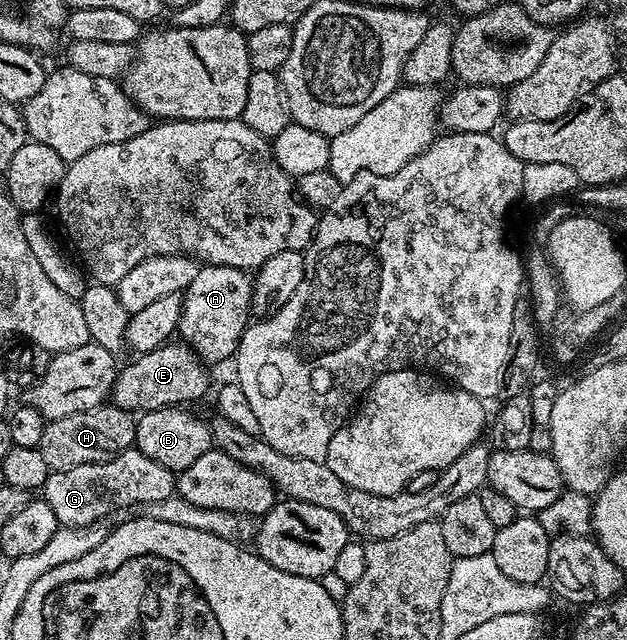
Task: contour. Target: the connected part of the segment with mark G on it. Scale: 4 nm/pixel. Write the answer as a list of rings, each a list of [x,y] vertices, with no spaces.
[[[131,447],[120,455],[116,455],[112,461],[72,467],[68,471],[59,473],[51,472],[42,485],[40,493],[48,503],[48,507],[52,509],[52,515],[56,515],[59,526],[68,529],[83,529],[89,525],[95,525],[98,521],[106,521],[114,508],[130,509],[133,505],[149,507],[175,496],[176,474],[168,467],[160,467],[160,463],[148,459],[148,455],[144,455],[136,447]]]

